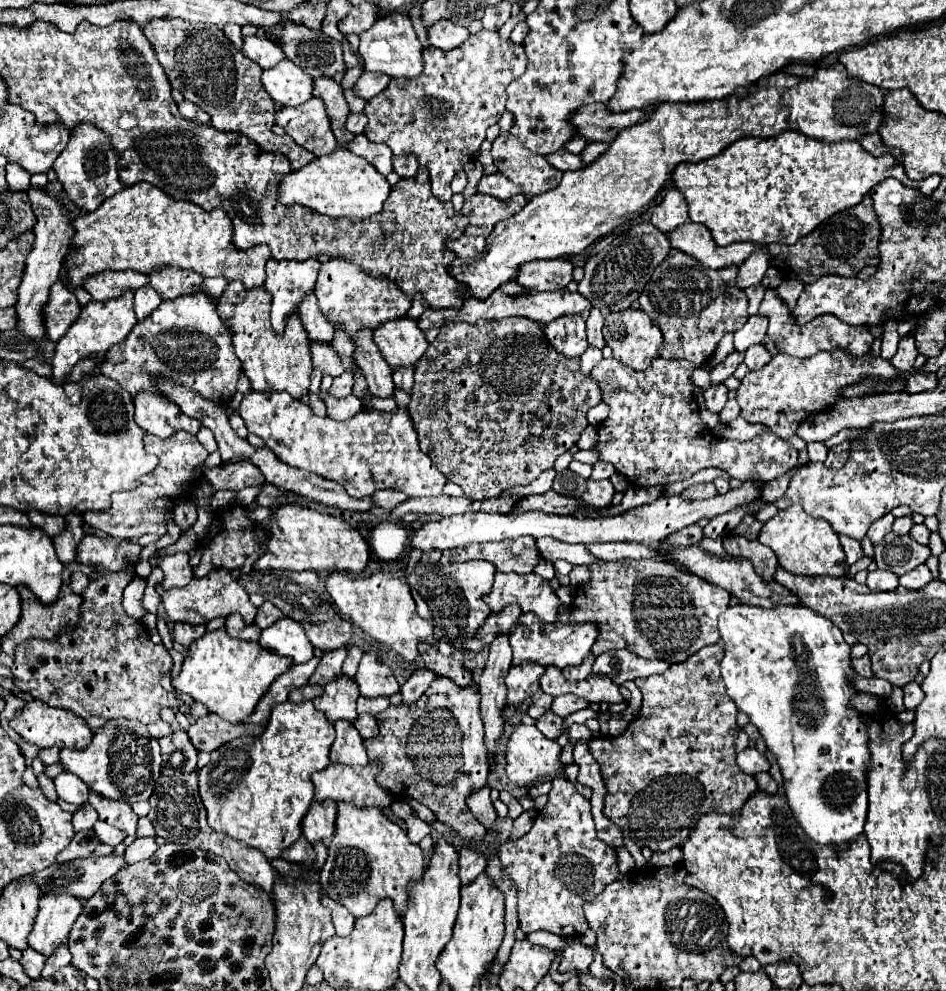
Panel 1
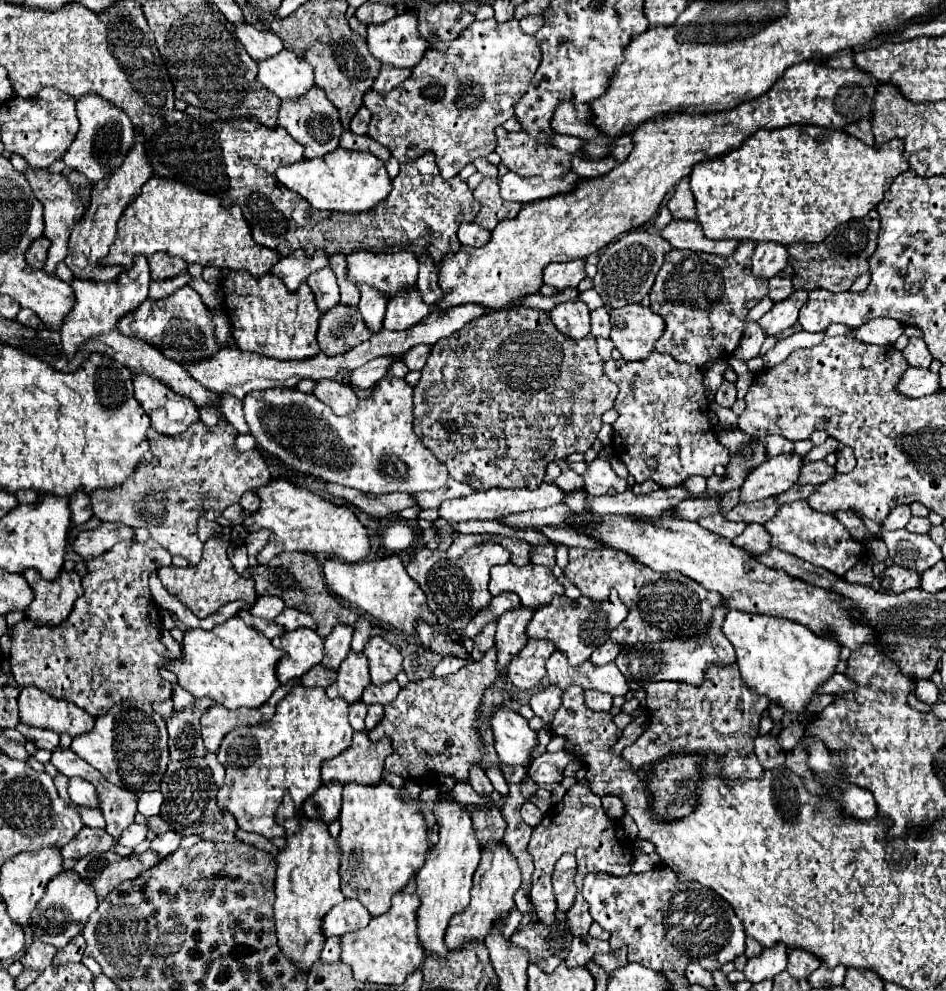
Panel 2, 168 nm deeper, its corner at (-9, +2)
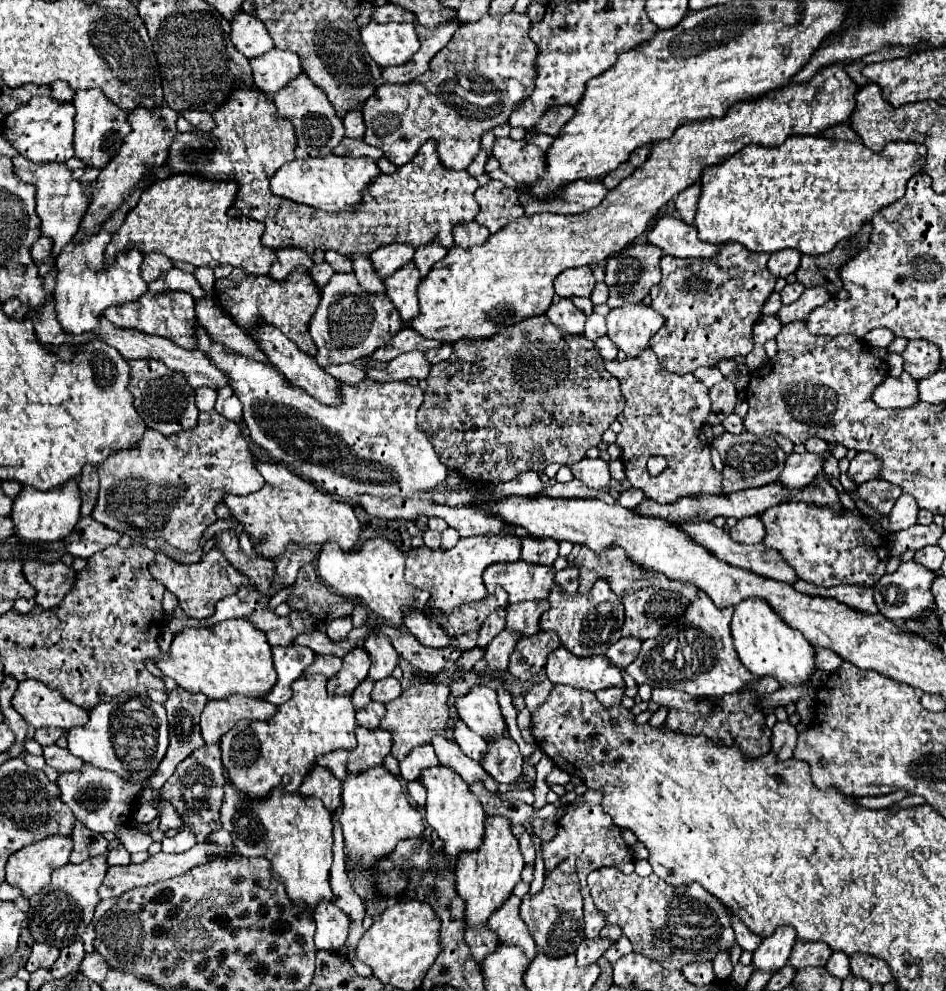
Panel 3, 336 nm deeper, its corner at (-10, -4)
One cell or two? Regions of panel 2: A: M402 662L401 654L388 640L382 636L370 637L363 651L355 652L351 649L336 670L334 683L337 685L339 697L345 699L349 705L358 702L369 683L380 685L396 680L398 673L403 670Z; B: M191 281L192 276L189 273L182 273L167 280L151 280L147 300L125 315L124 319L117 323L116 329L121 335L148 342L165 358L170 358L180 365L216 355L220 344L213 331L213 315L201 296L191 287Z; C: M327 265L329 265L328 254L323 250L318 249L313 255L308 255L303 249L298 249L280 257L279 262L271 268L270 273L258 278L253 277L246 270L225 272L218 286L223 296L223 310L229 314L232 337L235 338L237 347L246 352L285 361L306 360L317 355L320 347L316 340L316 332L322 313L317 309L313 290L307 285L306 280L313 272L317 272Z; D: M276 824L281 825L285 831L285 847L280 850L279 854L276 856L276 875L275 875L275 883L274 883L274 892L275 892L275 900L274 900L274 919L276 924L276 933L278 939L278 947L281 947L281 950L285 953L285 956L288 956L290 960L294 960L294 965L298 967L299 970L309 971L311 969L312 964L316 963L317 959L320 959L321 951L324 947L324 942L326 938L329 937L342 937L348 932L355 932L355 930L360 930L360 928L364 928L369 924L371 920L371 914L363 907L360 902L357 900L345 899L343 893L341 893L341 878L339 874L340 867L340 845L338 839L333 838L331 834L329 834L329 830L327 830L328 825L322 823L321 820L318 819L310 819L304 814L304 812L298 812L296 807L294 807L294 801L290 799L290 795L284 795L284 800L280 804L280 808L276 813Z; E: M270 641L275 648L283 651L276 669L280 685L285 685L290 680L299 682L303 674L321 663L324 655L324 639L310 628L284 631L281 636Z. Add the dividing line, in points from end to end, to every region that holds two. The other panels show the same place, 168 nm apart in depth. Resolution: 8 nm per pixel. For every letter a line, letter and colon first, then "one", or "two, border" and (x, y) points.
A: two, border (361, 651), (367, 658), (370, 682)
B: two, border (189, 285), (181, 286), (158, 299), (148, 298)
C: two, border (270, 273), (276, 275), (291, 291), (295, 291), (303, 282), (305, 283)
D: two, border (346, 899), (334, 905), (324, 915), (320, 930), (326, 937)
E: one

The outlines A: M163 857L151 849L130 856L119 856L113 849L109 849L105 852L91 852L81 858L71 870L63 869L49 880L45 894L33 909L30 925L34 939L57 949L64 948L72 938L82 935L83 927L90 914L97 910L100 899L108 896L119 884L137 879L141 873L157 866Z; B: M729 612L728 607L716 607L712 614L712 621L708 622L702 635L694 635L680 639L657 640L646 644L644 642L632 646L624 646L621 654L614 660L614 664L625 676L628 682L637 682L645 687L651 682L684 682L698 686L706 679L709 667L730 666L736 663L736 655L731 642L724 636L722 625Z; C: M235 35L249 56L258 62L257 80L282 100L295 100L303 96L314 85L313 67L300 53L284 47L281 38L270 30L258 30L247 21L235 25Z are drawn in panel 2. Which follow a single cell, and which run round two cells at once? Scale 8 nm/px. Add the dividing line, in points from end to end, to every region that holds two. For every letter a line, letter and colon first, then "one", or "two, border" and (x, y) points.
A: two, border (72, 868), (86, 882), (91, 884), (99, 899)
B: one
C: two, border (284, 47), (274, 55), (262, 59), (258, 63)

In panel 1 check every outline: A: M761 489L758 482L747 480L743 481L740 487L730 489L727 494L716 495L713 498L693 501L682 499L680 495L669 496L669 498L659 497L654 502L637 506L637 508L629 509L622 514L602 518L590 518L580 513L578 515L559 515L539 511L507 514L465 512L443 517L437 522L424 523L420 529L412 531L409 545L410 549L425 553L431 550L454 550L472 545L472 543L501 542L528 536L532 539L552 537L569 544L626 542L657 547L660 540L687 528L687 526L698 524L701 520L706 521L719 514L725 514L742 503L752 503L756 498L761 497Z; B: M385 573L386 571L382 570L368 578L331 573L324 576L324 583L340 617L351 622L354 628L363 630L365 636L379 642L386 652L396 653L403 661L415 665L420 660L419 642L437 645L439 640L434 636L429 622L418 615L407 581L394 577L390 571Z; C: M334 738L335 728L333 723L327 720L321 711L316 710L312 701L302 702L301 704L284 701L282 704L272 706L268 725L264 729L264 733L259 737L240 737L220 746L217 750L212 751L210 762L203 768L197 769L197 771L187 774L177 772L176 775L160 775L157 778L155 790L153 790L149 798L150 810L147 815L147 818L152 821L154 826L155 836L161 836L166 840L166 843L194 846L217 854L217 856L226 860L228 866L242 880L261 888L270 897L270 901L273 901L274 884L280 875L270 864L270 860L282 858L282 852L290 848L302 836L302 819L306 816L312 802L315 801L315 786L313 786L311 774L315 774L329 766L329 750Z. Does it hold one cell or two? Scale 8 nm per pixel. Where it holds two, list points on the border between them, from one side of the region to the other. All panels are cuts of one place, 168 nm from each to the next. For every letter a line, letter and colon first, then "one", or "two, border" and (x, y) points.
A: one
B: one
C: two, border (197, 771), (197, 789), (206, 812), (206, 822), (215, 831), (258, 850), (269, 861)

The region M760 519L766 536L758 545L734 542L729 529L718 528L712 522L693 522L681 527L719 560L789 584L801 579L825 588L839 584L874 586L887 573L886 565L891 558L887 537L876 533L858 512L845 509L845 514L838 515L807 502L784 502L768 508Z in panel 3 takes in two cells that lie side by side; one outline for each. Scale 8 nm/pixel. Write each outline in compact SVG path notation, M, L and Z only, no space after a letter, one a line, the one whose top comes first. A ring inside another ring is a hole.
M784 502L768 508L760 515L760 519L766 529L764 545L778 550L786 562L796 570L799 579L805 582L825 588L839 584L874 586L887 573L886 565L891 558L887 537L876 533L866 517L858 512L845 509L845 514L838 515L833 510L807 502Z
M693 522L692 524L681 524L681 527L687 534L693 537L693 540L696 540L698 544L704 546L705 550L712 552L719 560L723 560L727 564L731 564L731 566L750 570L760 576L773 580L781 580L789 584L798 582L799 576L796 574L793 566L790 566L790 563L786 562L782 554L778 553L778 550L765 546L764 543L758 545L743 545L739 544L739 542L734 542L729 536L729 529L718 528L712 522Z

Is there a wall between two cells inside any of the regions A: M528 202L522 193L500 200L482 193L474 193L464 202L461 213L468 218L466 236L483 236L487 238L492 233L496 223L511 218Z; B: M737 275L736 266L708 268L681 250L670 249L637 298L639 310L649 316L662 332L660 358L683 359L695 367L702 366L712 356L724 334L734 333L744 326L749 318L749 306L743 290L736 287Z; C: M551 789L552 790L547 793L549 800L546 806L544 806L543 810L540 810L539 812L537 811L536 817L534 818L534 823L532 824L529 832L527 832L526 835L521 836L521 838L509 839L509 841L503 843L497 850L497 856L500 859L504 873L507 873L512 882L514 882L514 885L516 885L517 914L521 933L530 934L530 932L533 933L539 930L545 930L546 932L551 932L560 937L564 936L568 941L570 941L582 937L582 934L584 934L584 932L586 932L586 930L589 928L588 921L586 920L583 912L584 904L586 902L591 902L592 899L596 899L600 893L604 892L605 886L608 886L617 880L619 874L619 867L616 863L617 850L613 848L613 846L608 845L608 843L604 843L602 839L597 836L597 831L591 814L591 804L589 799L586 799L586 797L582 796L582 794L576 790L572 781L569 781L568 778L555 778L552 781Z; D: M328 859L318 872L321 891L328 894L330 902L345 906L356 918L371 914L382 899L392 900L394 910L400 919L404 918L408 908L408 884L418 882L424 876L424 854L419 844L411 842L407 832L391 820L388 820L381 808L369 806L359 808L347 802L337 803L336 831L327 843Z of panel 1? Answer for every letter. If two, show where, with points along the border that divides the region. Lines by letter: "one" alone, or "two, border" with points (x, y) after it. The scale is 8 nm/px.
A: one
B: one
C: one
D: one

